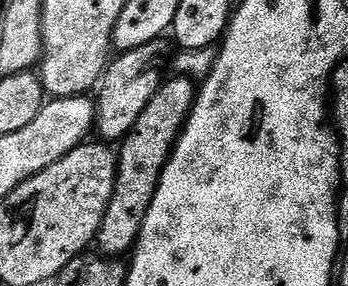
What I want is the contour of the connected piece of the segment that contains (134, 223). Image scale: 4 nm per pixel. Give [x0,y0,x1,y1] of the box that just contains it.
[96,75,197,256]

